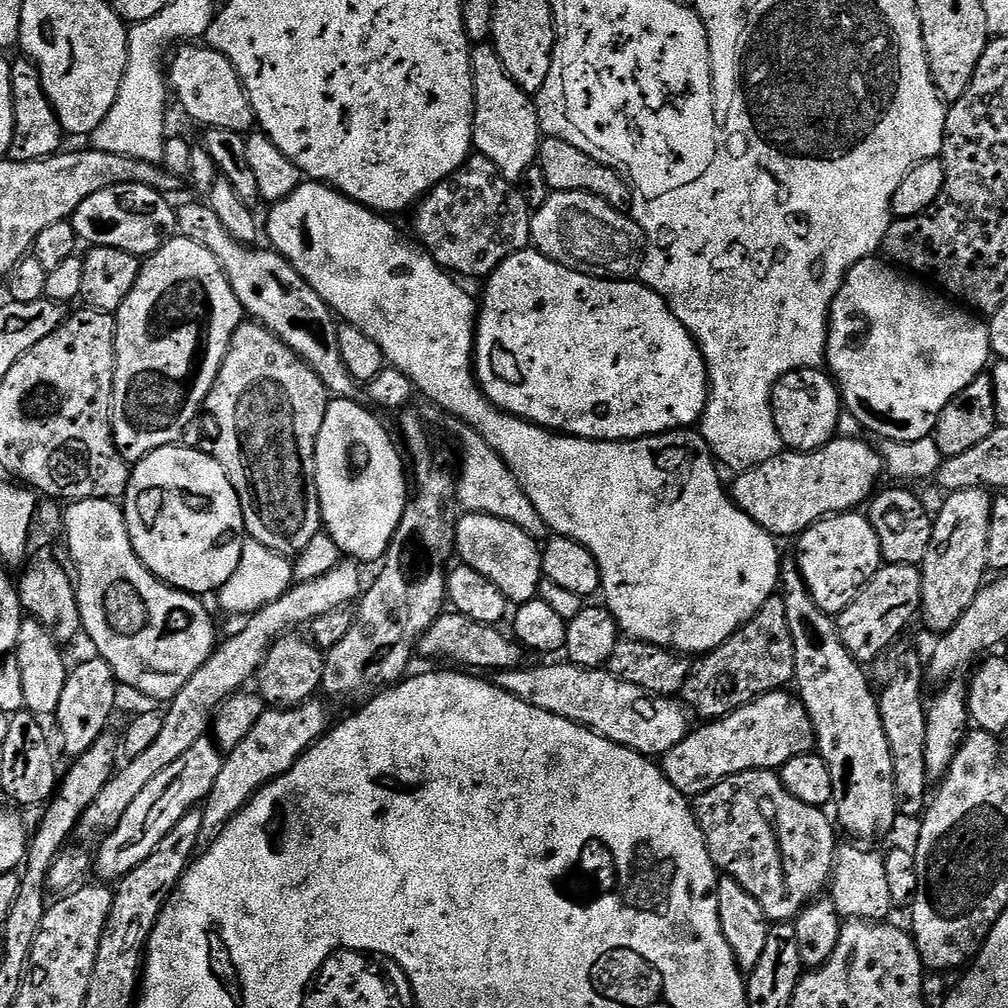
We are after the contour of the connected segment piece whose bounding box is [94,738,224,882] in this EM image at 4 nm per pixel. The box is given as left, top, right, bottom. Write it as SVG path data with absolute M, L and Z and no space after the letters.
M205 738L194 742L178 762L166 766L134 802L130 802L130 810L122 814L122 822L109 832L103 840L99 841L97 852L94 852L94 872L97 872L99 879L104 882L119 882L124 879L130 870L134 870L174 830L174 822L182 818L188 812L193 811L210 794L214 786L214 778L218 778L218 770L222 770L224 761L222 752L211 739Z

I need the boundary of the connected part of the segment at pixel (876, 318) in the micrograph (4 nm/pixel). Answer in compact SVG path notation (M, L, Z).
M869 258L859 260L856 265L849 270L848 275L844 277L844 284L838 290L838 294L832 303L832 310L828 313L828 350L826 353L826 368L834 377L842 397L843 407L846 409L847 415L854 417L860 423L861 429L873 432L876 436L881 436L881 441L891 442L894 444L909 444L910 442L918 442L919 440L927 440L935 433L936 420L942 414L942 410L946 410L946 406L958 394L962 394L962 390L966 390L966 386L970 386L970 382L974 382L974 378L978 378L989 367L990 357L992 356L992 347L990 346L990 338L988 337L988 325L976 320L971 320L967 316L969 313L963 307L952 309L947 304L947 299L941 298L935 291L927 292L924 288L919 288L915 284L915 279L909 278L907 275L901 274L893 265L885 262L880 258Z

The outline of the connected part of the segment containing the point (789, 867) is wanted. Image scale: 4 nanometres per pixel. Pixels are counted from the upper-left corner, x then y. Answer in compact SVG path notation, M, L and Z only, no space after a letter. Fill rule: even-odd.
M755 768L754 770L746 770L745 772L739 772L738 774L734 774L730 778L726 778L722 782L718 782L718 786L714 786L710 790L706 790L703 792L701 796L695 797L694 800L694 815L696 817L696 824L702 830L702 834L704 835L704 841L706 842L706 846L708 847L708 853L710 854L710 858L714 862L714 866L716 867L717 873L723 874L725 877L731 878L738 882L738 886L742 886L742 890L746 890L746 894L750 894L750 898L754 898L754 902L758 902L758 906L762 906L762 910L768 915L769 921L772 922L792 922L795 921L796 916L800 913L800 911L807 906L807 904L811 904L813 900L817 899L821 895L820 892L829 887L831 878L832 878L832 868L836 864L836 849L838 847L838 841L836 841L836 832L837 829L834 827L833 821L830 819L828 821L827 811L824 808L815 808L814 806L810 806L806 802L798 802L798 798L794 798L792 794L790 794L786 789L782 786L782 782L780 781L779 775L775 771L765 770L762 768Z

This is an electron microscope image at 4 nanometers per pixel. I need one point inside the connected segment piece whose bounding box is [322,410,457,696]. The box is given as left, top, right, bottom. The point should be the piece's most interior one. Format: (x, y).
(410, 592)

